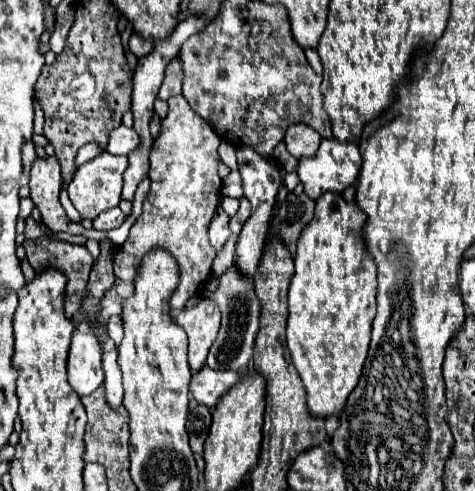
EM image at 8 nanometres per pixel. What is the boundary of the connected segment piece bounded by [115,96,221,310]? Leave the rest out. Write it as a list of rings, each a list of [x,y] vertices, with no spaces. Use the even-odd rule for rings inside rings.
[[[173,96],[169,102],[169,116],[161,122],[161,134],[155,138],[151,148],[151,190],[143,202],[143,212],[135,220],[131,234],[115,254],[115,278],[133,282],[139,270],[141,256],[153,248],[169,250],[181,266],[181,282],[177,292],[171,296],[171,308],[183,310],[187,300],[205,288],[211,274],[211,264],[217,250],[211,246],[207,228],[215,214],[221,178],[217,174],[219,154],[217,148],[221,138],[213,132],[201,116],[195,116],[187,108],[187,100]]]

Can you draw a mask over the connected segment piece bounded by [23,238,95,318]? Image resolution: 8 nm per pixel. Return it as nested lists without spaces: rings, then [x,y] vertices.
[[[39,238],[39,240],[25,240],[23,248],[27,252],[27,260],[29,264],[37,270],[37,268],[47,268],[53,266],[61,272],[65,272],[67,276],[67,302],[65,302],[65,312],[69,318],[75,318],[81,314],[83,310],[83,300],[87,296],[87,280],[89,280],[89,272],[93,266],[93,256],[87,252],[85,246],[75,246],[69,242],[61,242],[61,240],[53,240],[53,238]]]

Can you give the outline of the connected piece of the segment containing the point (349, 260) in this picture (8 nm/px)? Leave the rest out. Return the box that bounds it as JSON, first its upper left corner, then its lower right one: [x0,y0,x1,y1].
[287,192,377,418]

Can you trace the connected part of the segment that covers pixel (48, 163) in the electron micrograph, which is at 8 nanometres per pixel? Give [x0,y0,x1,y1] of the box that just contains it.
[29,156,85,234]

